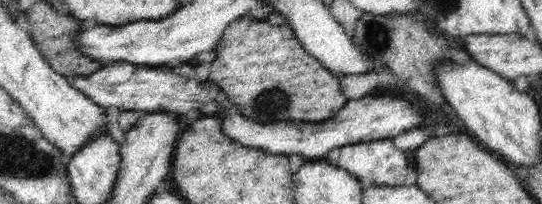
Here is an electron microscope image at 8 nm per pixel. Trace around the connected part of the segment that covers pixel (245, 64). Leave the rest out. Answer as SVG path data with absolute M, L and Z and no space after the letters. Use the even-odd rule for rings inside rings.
M252 17L241 18L228 25L216 53L218 57L212 63L208 80L214 81L228 95L228 101L234 103L242 115L254 117L260 123L324 121L334 117L347 101L338 87L338 77L312 59L286 25L271 25L266 20Z

